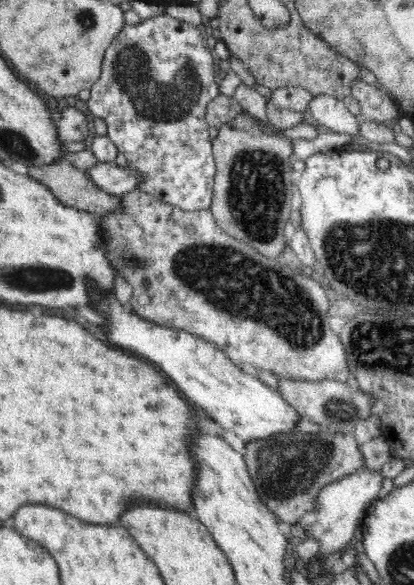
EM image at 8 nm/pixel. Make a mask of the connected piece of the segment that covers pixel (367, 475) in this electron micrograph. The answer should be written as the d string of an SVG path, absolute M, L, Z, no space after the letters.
M361 468L319 490L316 497L316 513L304 526L307 533L319 545L311 565L318 566L319 558L317 557L325 558L329 553L342 552L350 547L355 540L355 529L359 521L365 515L369 503L377 498L381 485L383 485L381 470L373 472L369 468Z

